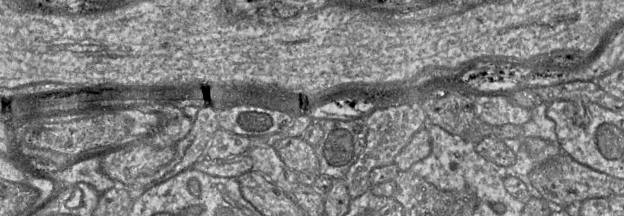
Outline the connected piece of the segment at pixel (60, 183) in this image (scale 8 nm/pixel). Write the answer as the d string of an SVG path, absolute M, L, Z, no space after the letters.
M101 158L80 161L57 172L56 194L65 187L86 183L102 194L118 185L101 168Z

